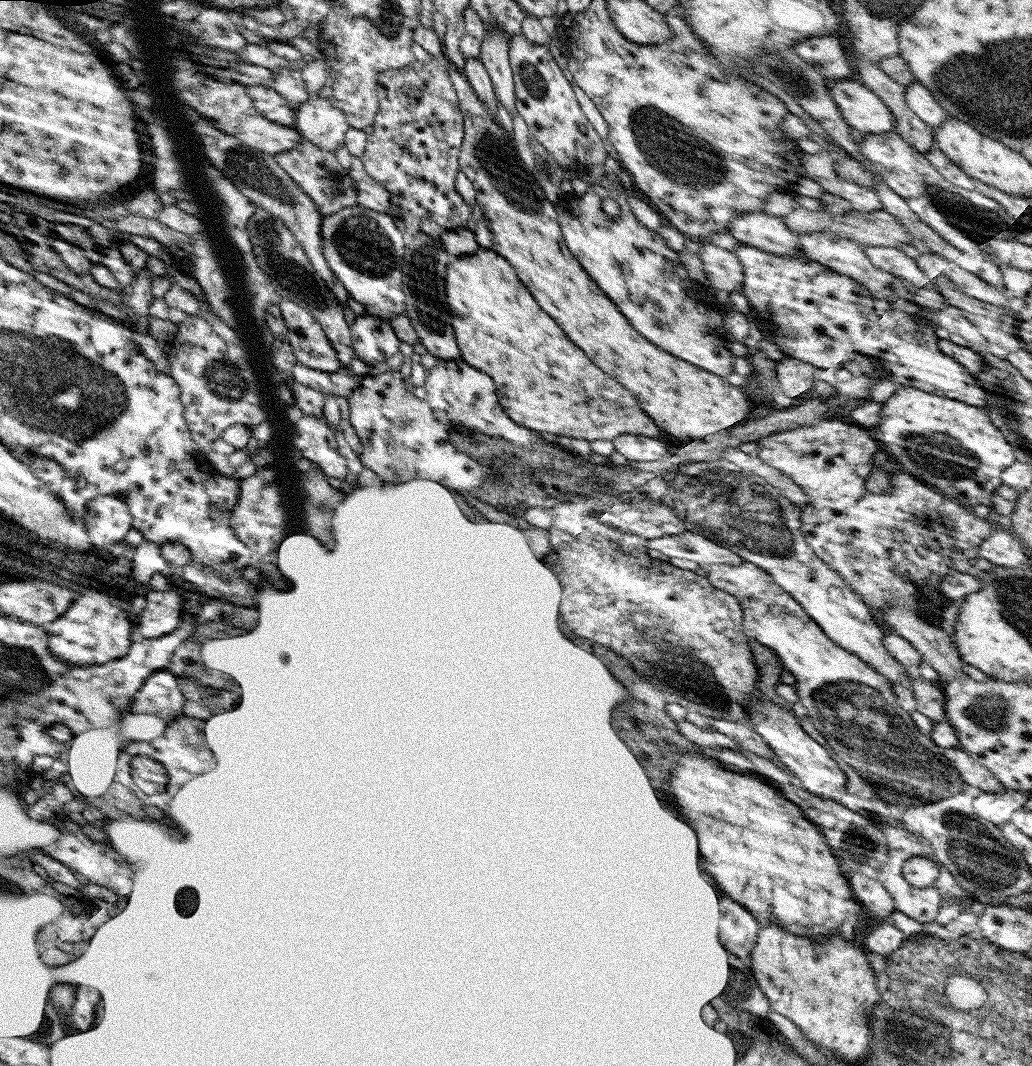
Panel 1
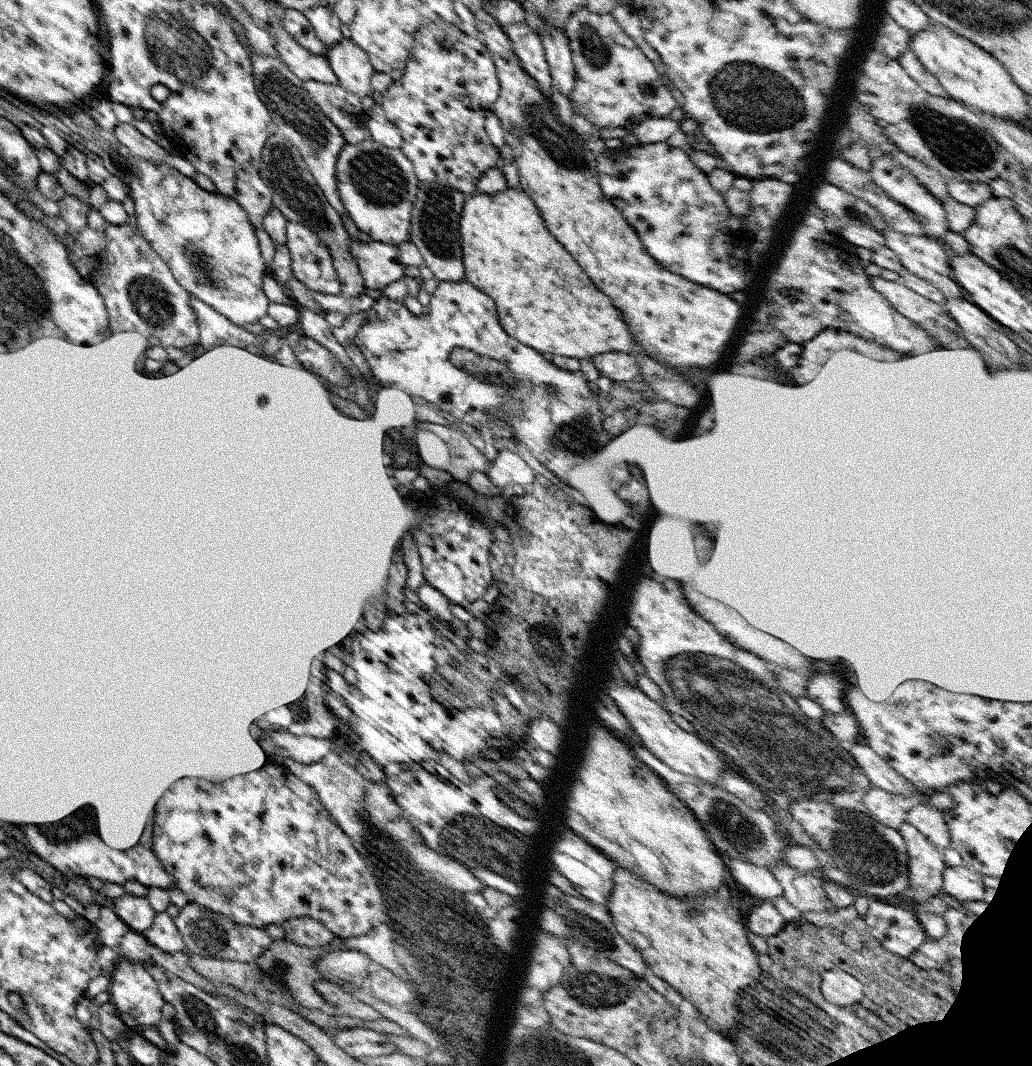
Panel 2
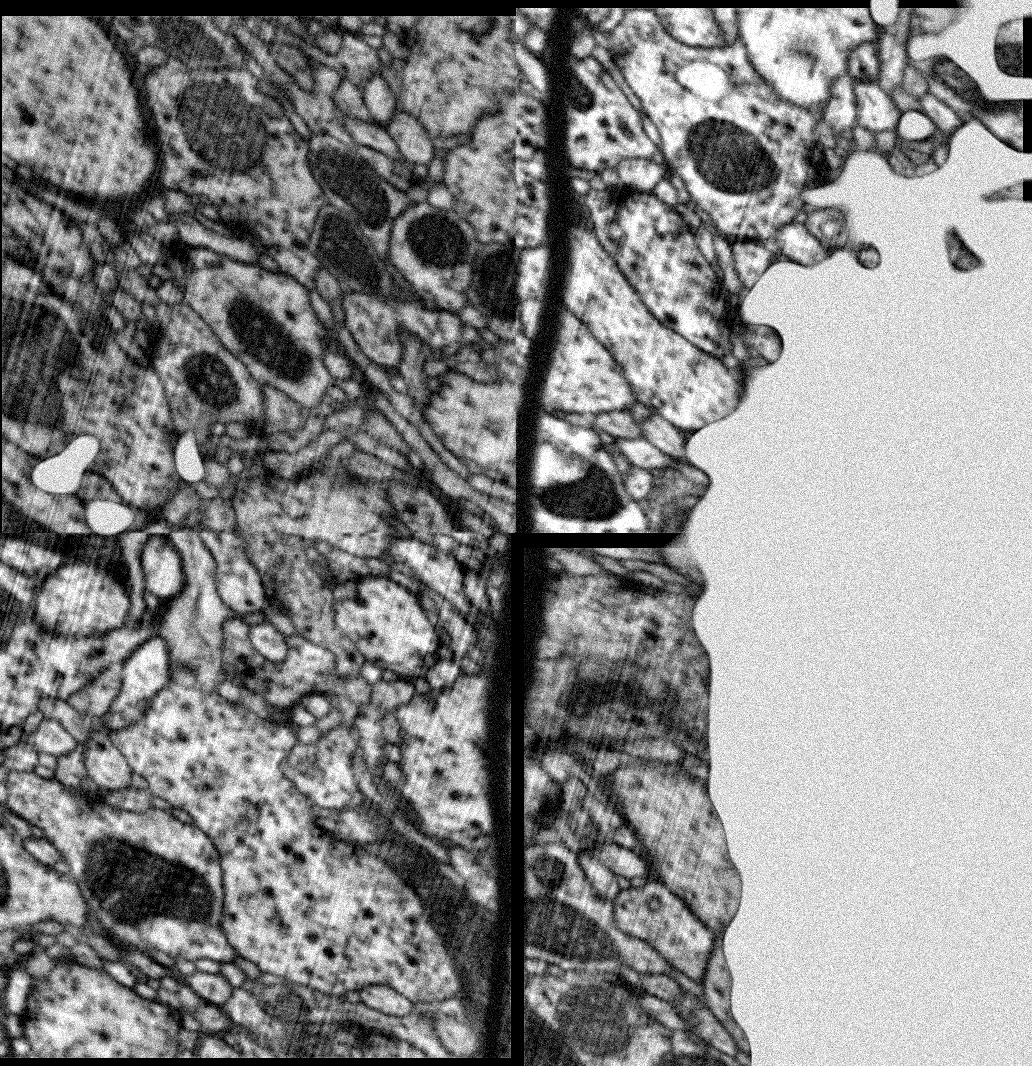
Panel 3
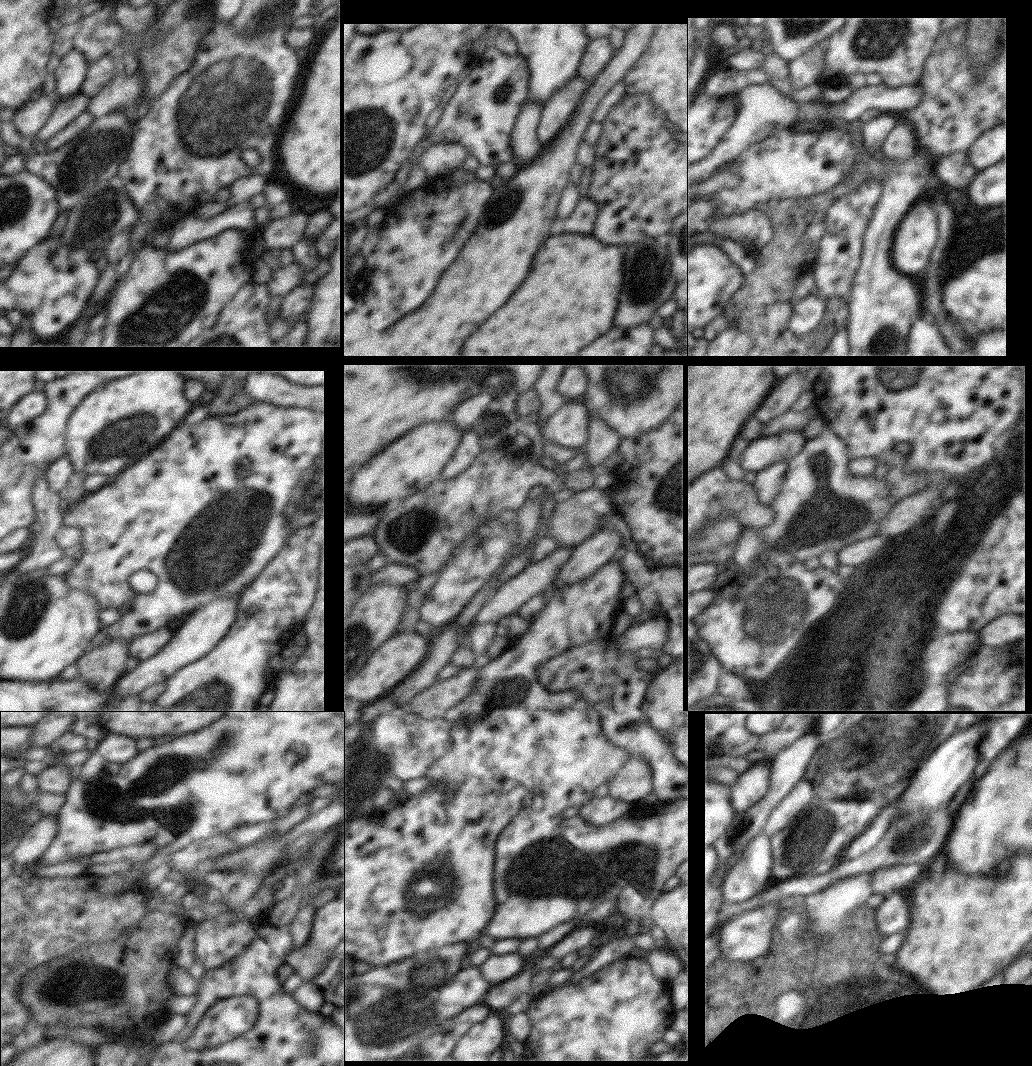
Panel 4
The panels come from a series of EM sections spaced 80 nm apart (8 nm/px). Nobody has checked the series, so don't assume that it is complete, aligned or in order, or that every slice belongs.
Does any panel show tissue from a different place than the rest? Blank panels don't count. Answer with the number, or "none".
none

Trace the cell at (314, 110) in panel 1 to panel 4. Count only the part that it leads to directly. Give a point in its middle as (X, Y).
(32, 117)

